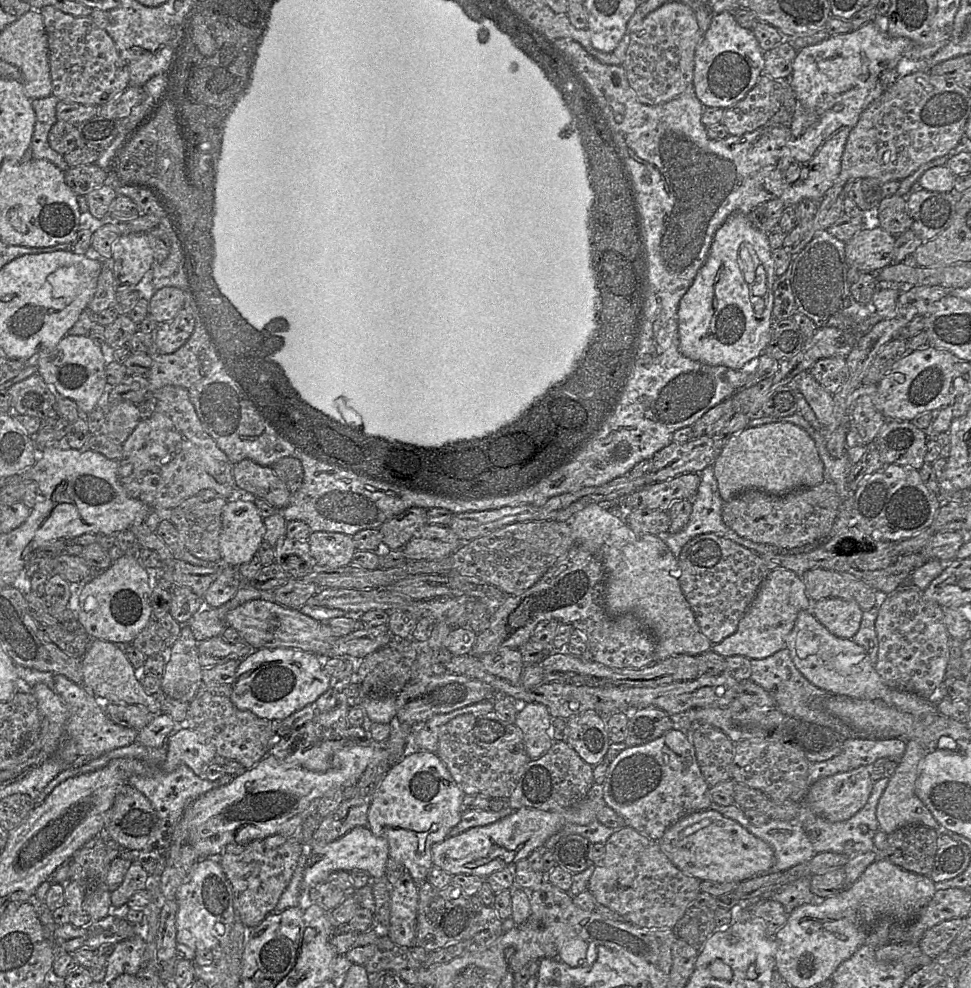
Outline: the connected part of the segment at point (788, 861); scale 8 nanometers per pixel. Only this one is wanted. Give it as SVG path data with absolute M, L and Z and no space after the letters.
M712 802L709 809L735 820L772 847L775 861L769 872L787 870L811 859L816 854L810 839L797 820L770 819L765 824L754 825L748 821L743 809L735 803L722 806Z

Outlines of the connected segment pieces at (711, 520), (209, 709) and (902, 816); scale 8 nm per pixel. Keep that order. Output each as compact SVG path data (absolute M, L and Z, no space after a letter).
M713 465L706 467L699 474L700 474L700 483L698 485L696 495L692 500L692 511L686 526L681 531L675 534L664 532L658 535L658 537L660 537L667 544L670 551L676 558L679 557L682 548L690 540L692 540L698 535L707 533L716 534L720 537L734 541L735 543L750 549L759 556L780 554L780 551L782 550L789 550L784 548L778 548L774 545L759 544L752 542L746 538L740 537L737 533L735 533L733 530L727 527L722 520L722 508L724 501L719 494L718 484L714 476Z
M204 685L190 702L186 720L181 728L204 735L215 747L217 755L240 763L245 769L255 766L268 754L272 721L256 716L247 710L239 710L231 701L232 685Z
M910 739L905 741L905 752L877 805L876 815L879 829L887 835L911 824L925 825L934 830L940 828L940 824L915 793L915 782L919 773L919 763L925 756L926 749L916 740Z

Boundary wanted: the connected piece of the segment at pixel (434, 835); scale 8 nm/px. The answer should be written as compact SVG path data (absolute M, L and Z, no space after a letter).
M416 751L393 765L383 776L372 797L367 827L387 841L390 858L402 863L420 885L427 881L433 867L432 846L445 840L461 819L464 796L436 753Z

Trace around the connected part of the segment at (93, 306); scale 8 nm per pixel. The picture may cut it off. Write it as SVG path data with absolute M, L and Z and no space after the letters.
M92 248L84 255L91 260L99 260L102 265L96 292L88 305L88 310L91 313L98 314L108 308L113 308L117 296L114 279L114 261L112 258L101 259Z

